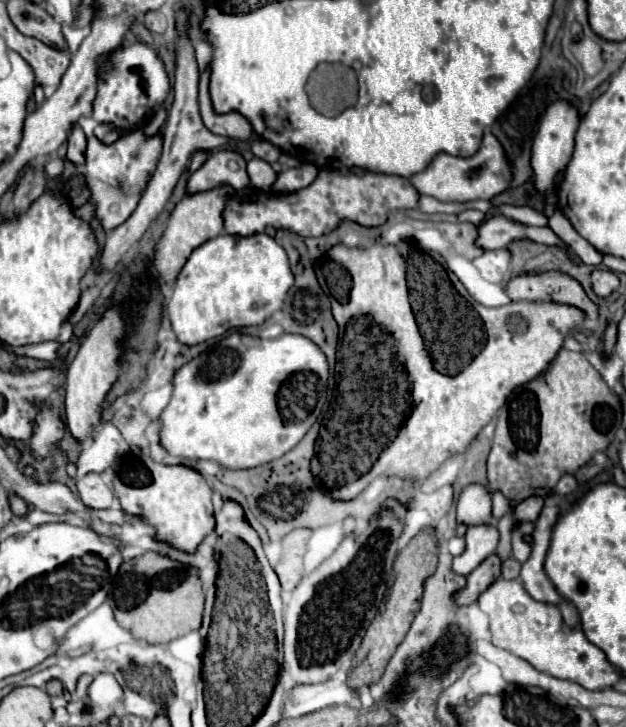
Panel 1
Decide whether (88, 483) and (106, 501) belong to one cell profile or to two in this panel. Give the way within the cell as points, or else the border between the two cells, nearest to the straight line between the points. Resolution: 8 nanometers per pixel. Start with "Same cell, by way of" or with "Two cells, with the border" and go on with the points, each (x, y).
Same cell, by way of (83, 487), (97, 495)

